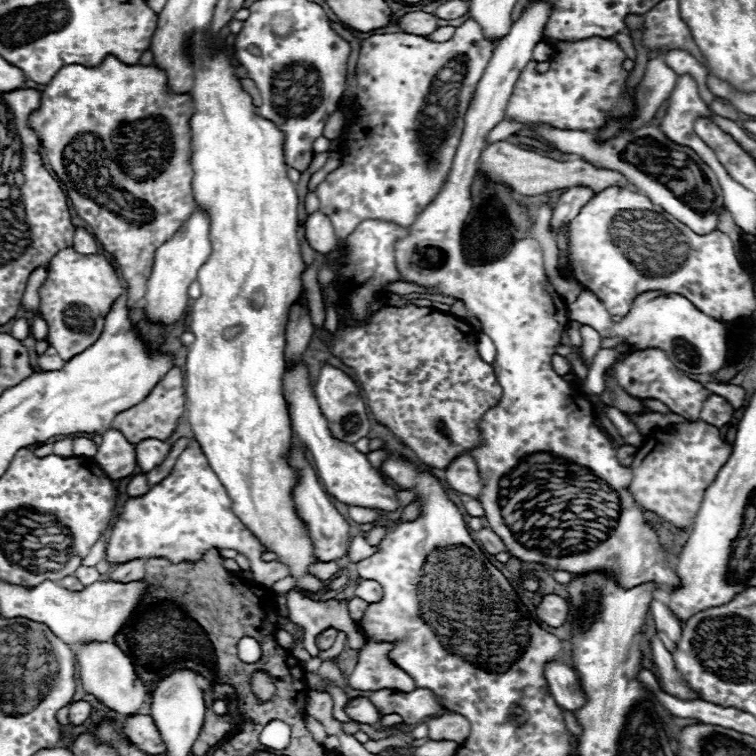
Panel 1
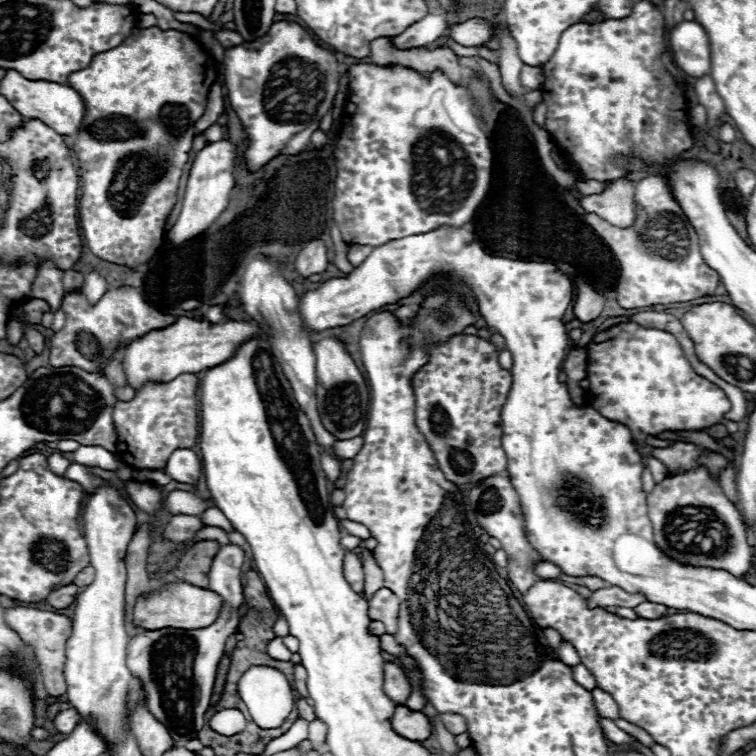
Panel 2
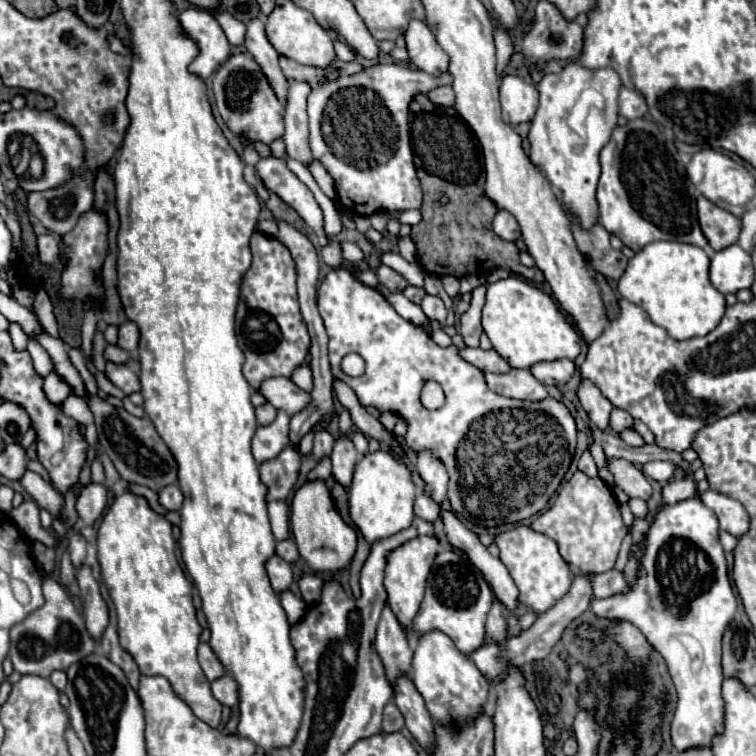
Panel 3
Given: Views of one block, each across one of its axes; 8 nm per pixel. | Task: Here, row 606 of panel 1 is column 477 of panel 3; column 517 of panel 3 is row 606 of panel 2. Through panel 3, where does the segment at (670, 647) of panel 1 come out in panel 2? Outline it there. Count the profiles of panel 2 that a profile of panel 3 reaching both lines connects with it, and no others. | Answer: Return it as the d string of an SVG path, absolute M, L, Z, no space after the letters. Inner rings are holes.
M642 602L634 608L634 612L640 616L640 618L648 618L648 620L656 620L660 616L664 616L668 612L668 608L664 604L654 604L654 602Z

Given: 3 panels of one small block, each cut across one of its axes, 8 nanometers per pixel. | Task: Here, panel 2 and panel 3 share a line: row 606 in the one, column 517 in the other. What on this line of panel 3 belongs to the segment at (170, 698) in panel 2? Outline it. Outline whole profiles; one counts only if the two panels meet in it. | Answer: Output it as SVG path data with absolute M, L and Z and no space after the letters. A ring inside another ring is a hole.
M498 210L498 212L496 212L494 222L492 222L492 228L494 228L494 232L496 232L500 238L504 238L504 240L514 242L514 240L520 238L520 226L518 226L516 218L514 218L510 212L506 212L506 210Z

